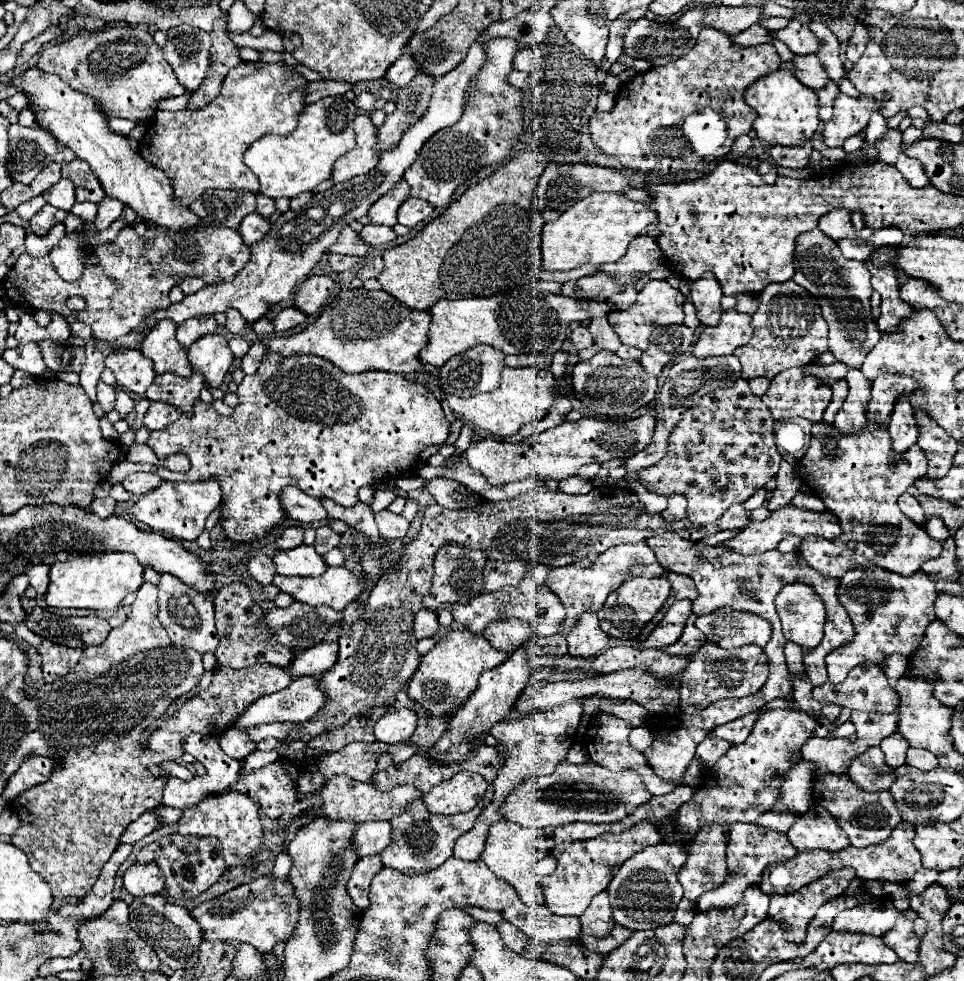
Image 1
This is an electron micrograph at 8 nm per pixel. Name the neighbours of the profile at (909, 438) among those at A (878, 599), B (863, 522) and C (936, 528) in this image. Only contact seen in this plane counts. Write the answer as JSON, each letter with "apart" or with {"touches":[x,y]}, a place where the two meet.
{"A":"apart","B":{"touches":[893,446]},"C":"apart"}

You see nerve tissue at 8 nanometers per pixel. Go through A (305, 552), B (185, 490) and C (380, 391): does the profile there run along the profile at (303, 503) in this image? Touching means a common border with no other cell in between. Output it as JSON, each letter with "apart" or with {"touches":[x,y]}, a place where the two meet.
{"A":"apart","B":"apart","C":{"touches":[299,489]}}

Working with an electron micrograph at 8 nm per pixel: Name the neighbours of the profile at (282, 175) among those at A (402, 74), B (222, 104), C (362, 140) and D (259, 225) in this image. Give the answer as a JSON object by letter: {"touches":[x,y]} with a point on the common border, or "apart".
{"A":"apart","B":{"touches":[261,137]},"C":{"touches":[348,151]},"D":"apart"}

